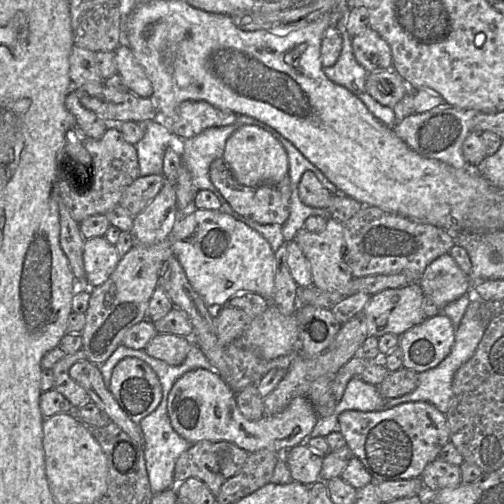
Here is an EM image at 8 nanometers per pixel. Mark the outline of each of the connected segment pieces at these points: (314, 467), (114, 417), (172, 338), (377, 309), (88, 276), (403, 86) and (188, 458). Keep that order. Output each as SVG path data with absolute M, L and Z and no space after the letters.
M300 444L286 451L285 462L293 481L311 486L320 481L324 457L312 450L307 444Z
M81 360L70 367L69 376L86 391L89 401L108 415L110 422L119 426L143 448L144 437L140 424L133 422L120 408L105 386L99 366L88 360Z
M157 334L145 347L151 357L160 359L171 366L181 365L191 348L191 338L172 334Z
M419 283L373 294L362 311L366 319L368 336L401 336L421 324L426 319L422 308L424 297Z
M104 236L86 239L84 242L84 247L83 247L83 263L84 263L84 269L85 269L85 286L79 286L79 287L95 288L97 286L102 285L110 277L112 272L115 270L119 260L120 260L120 256L118 255L115 245L110 244L104 238Z
M395 70L368 73L365 88L372 98L387 107L395 106L412 92L407 82Z
M201 441L195 443L178 458L174 469L174 481L178 484L188 478L200 479L217 497L222 485L243 468L249 455L244 449L227 441Z

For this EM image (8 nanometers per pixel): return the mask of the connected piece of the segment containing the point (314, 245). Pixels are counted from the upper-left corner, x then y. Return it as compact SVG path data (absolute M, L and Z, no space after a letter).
M330 218L326 229L320 233L303 228L298 231L295 241L309 262L315 287L335 291L354 278L344 260L342 222Z

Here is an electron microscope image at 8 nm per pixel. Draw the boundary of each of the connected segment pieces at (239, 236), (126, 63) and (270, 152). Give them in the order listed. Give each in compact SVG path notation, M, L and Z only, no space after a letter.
M192 207L188 214L178 218L168 240L191 286L211 309L223 308L232 297L245 292L259 294L272 303L276 275L275 252L269 242L248 225L222 210L200 210Z
M126 43L114 50L117 74L128 91L139 97L153 96L152 83Z
M244 125L230 136L223 159L236 181L247 187L276 185L289 177L289 160L285 148L270 132L256 125Z

